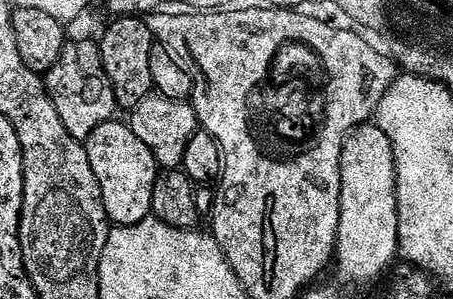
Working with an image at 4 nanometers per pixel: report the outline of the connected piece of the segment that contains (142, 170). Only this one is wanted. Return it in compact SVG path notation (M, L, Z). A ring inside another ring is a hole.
M112 118L94 128L85 141L85 147L89 166L93 166L93 174L99 183L106 219L112 225L122 226L136 224L151 216L152 186L157 165L149 146L145 146L145 142L141 142L126 123L118 124L117 121Z

